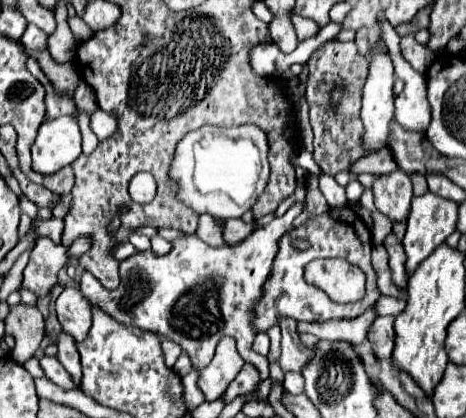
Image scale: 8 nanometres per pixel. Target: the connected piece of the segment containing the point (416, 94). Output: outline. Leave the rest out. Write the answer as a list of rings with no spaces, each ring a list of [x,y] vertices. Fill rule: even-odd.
[[[381,16],[381,20],[377,24],[381,30],[381,38],[389,46],[389,56],[395,66],[395,76],[405,82],[403,92],[395,100],[397,102],[395,120],[407,130],[425,132],[425,128],[431,124],[431,106],[429,106],[427,94],[423,94],[423,90],[427,90],[425,76],[401,60],[401,52],[399,52],[401,38],[393,30],[393,26],[387,22],[387,18]]]

